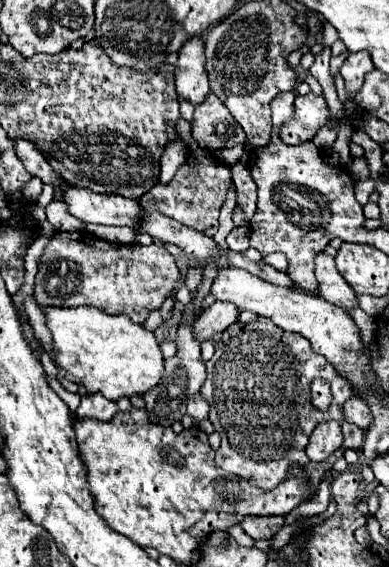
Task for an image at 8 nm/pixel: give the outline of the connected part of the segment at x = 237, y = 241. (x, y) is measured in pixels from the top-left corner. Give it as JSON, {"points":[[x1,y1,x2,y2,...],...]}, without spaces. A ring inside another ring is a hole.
{"points":[[236,226,230,234,228,234,228,248,234,252,244,252,250,248,248,244,248,228,246,226]]}

